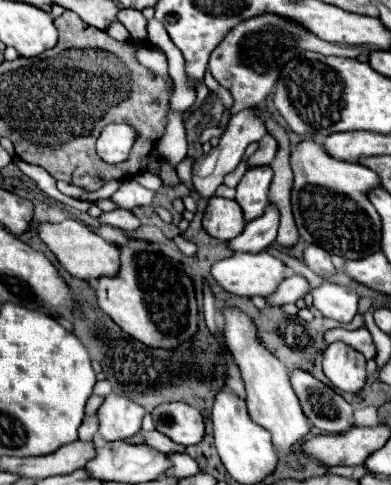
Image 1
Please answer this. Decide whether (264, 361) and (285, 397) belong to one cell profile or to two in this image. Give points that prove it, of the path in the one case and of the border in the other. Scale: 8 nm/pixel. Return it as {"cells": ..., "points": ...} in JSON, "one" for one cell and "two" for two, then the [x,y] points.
{"cells":"one","points":[[277,379]]}

